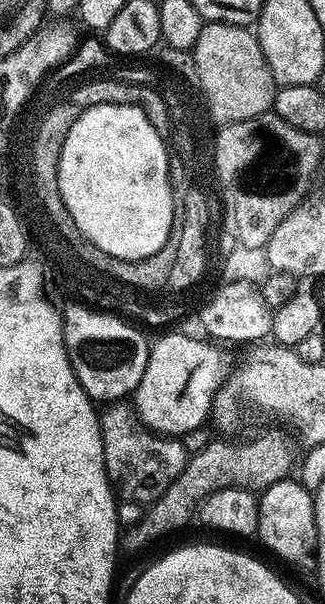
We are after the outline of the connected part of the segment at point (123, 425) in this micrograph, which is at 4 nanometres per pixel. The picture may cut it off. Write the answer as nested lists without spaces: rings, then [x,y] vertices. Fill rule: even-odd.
[[[130,403],[103,408],[100,420],[106,474],[115,494],[123,501],[153,503],[186,465],[188,454],[181,440],[174,435],[155,433]],[[110,409],[114,409],[114,413]]]

